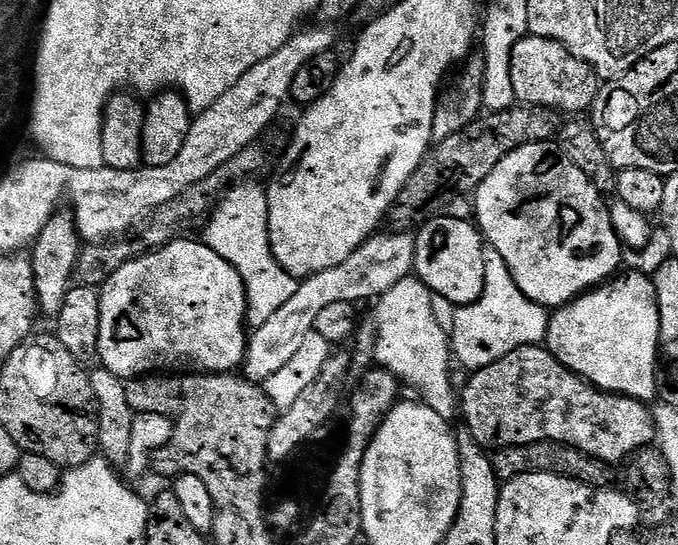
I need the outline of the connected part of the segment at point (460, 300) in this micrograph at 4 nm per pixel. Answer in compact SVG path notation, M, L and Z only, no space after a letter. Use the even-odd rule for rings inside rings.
M436 216L423 221L424 229L415 237L415 275L428 287L428 291L446 298L452 304L463 306L473 304L484 292L484 254L486 241L477 225L471 219L459 220L456 216Z

